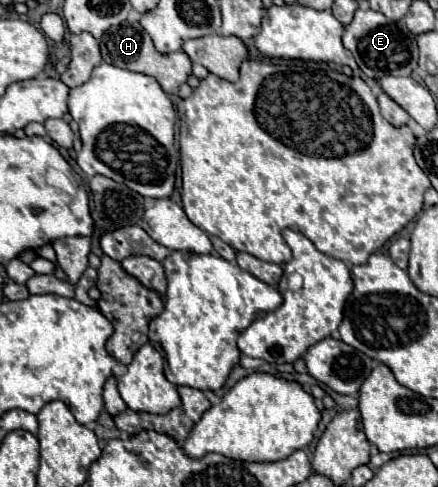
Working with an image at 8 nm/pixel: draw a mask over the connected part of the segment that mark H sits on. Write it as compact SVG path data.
M138 21L134 23L122 23L118 27L108 29L102 39L100 39L100 49L102 49L102 59L110 65L128 69L128 71L136 71L136 73L144 73L154 77L160 87L166 93L178 93L178 87L182 83L186 83L186 79L192 73L192 61L184 51L176 51L176 53L158 53L154 49L154 43L150 39L150 35L140 27Z

